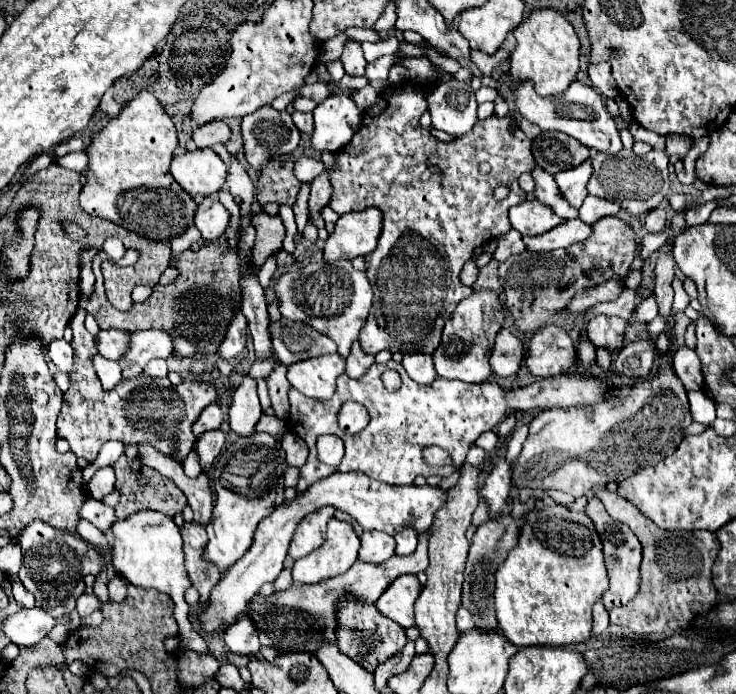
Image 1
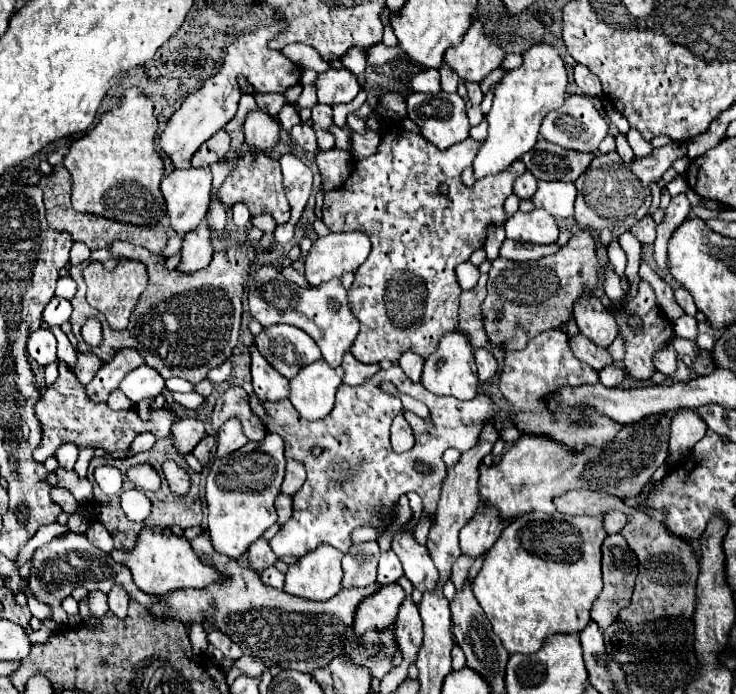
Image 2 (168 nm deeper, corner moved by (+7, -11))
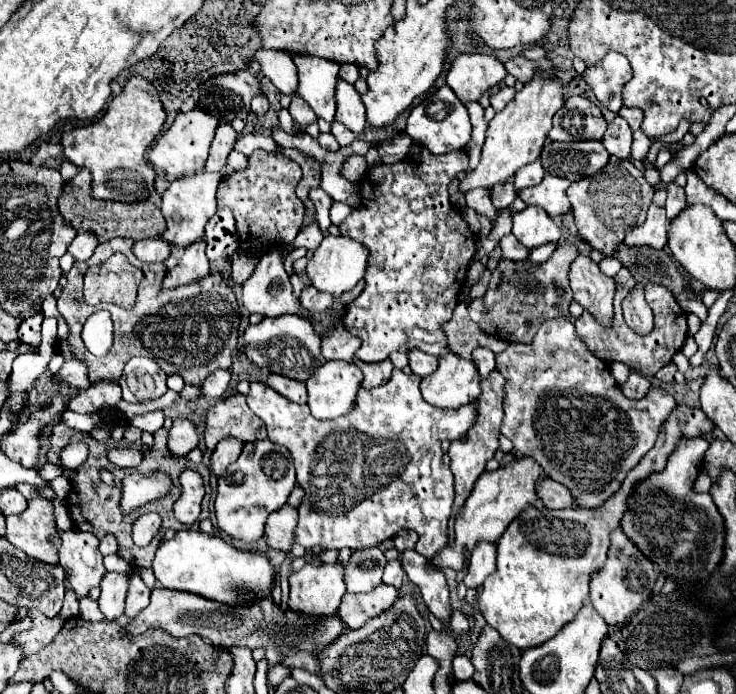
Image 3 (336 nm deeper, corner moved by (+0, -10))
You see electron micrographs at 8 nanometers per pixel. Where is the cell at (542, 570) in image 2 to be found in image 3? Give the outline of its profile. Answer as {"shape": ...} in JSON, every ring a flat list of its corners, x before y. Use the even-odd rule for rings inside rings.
{"shape":[[679,403,677,409,673,411,673,415,665,421,665,427,663,427,655,447,627,473,617,495,609,497,601,507,561,509,561,511,549,511,549,509,539,511,535,507,529,507,517,519,513,519,511,525,501,535,501,539,497,541,497,569,485,579,483,591,479,595,479,609,485,617,485,621,491,627,495,627,509,645,515,645,521,651,529,649,529,647,543,645,545,641,549,641,549,637,557,635,557,631,579,613,579,609,585,603,585,597,589,597,589,581,591,581,593,573,597,573,607,559,609,535,613,529,617,529,621,525,621,519,627,509,627,499,629,499,629,495,633,495,635,485,641,479,647,479,649,475,659,473,665,467,667,455,673,451,679,437,697,437,711,429,713,429,713,423,709,423,707,415,701,409,693,409,693,407,687,407,685,403]]}

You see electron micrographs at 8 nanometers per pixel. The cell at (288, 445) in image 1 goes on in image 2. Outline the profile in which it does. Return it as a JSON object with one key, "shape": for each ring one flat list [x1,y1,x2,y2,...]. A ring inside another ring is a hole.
{"shape":[[288,460,286,476,284,476,284,484,282,484,282,494,294,496,294,492,298,492,298,488,302,488,304,480,306,480,306,470,302,468,302,464,298,464,296,460]]}

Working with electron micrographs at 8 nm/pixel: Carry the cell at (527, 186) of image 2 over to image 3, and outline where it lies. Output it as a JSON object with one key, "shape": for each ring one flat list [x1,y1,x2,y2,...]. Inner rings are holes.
{"shape":[[533,161,533,163,529,163,529,167,521,167,521,171,517,171,517,175,513,177,515,191,519,193,525,187,539,185,541,179,543,179,543,175,545,175,545,171,541,167,541,161]]}

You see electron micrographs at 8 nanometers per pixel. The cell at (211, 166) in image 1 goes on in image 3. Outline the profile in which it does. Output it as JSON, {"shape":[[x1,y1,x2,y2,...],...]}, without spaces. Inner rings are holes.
{"shape":[[207,171,171,181,167,191,163,193,161,211,163,211,163,217,167,221,167,231,161,235,161,239,169,241,177,247,187,247,187,245,195,243,197,239,201,239,209,217,217,209,215,193,217,193,219,183,221,183,221,173,207,173]]}

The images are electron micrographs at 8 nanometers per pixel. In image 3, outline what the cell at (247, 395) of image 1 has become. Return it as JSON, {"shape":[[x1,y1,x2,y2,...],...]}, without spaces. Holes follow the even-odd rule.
{"shape":[[225,437,217,443,213,455,211,455,211,471,221,477,229,463,233,463,243,451,243,441,237,437]]}

